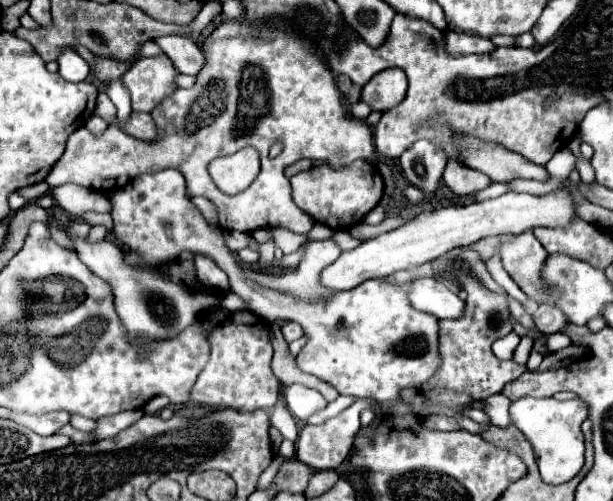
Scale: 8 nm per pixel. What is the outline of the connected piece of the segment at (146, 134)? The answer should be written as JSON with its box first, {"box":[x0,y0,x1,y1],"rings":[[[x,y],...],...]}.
{"box":[112,112,156,140],"rings":[[[132,112],[126,122],[120,122],[116,118],[116,122],[112,122],[112,124],[120,126],[120,130],[124,130],[126,134],[130,134],[134,138],[148,138],[148,140],[156,138],[156,128],[154,128],[154,122],[152,122],[150,114],[136,114],[136,112]]]}

